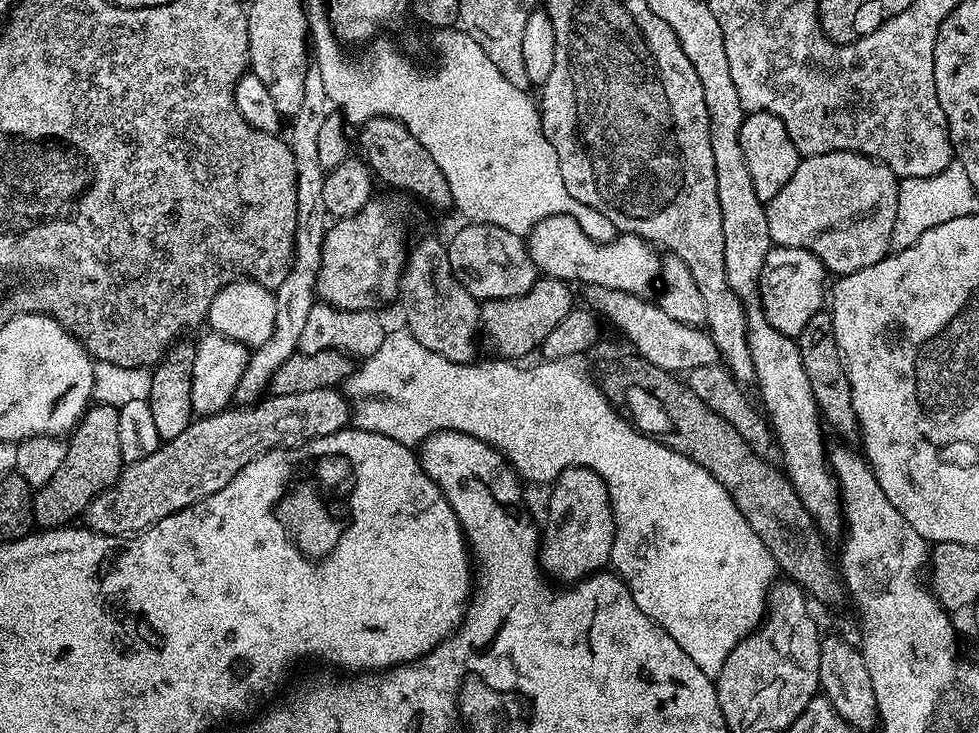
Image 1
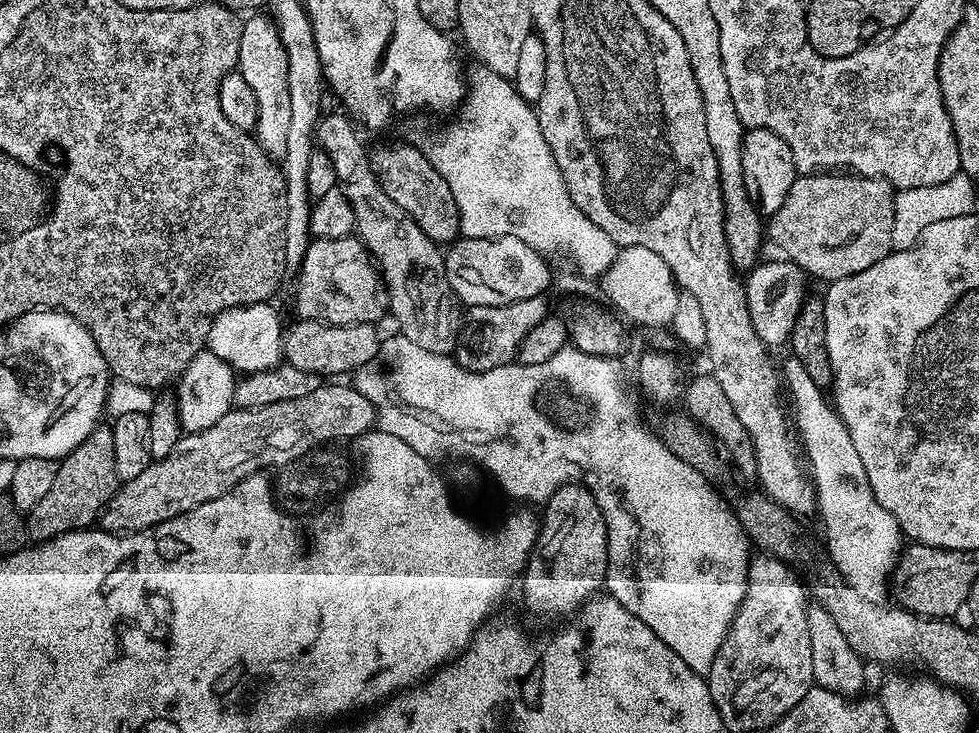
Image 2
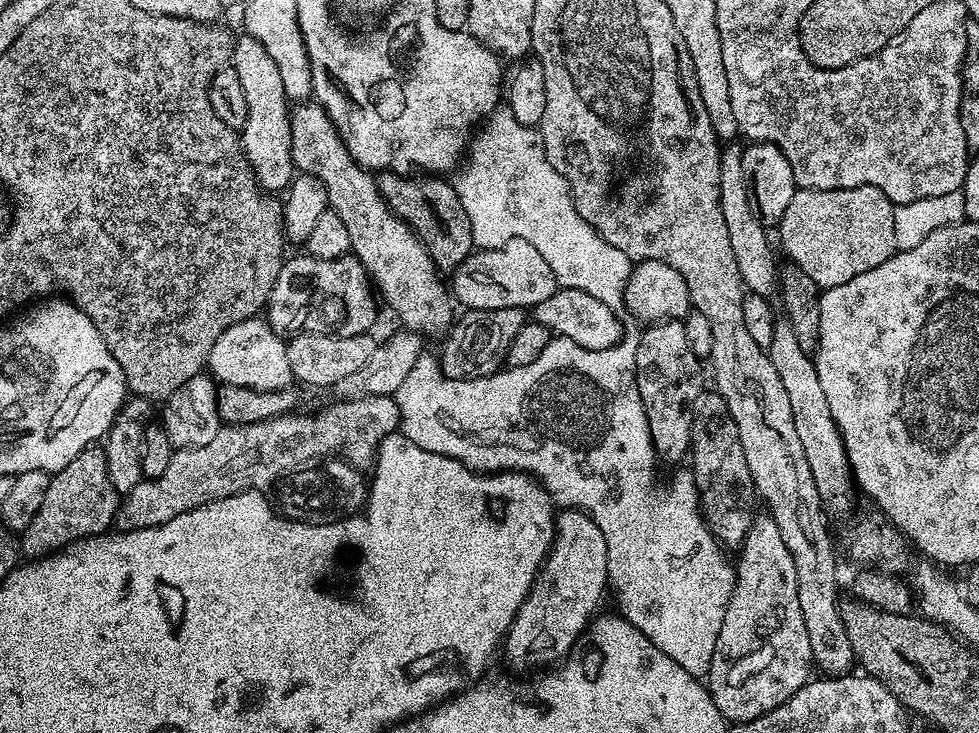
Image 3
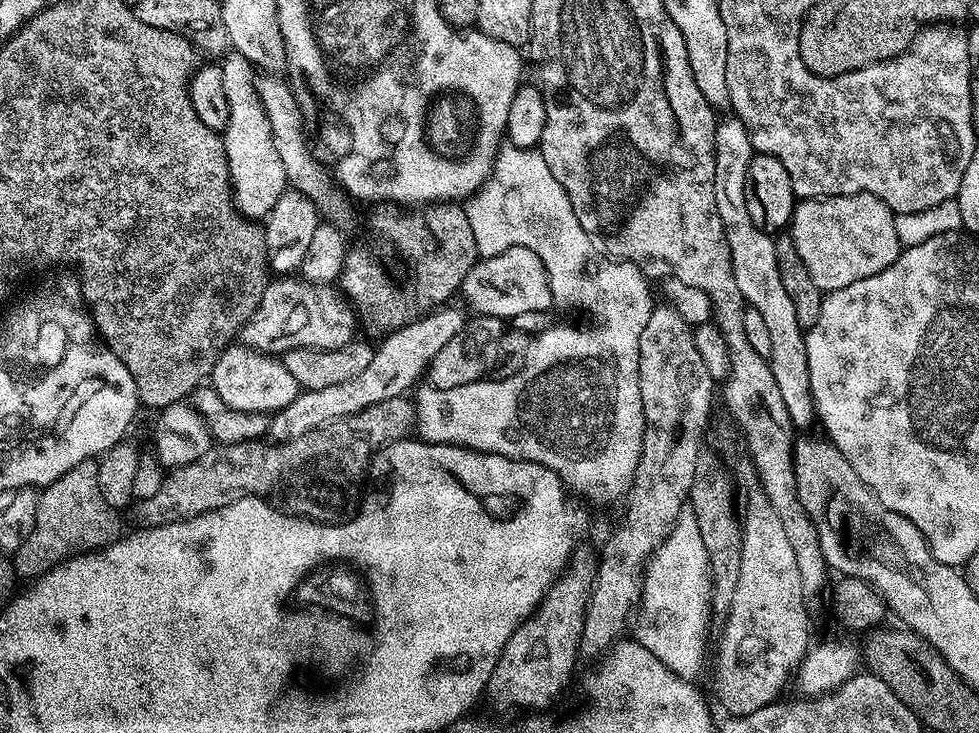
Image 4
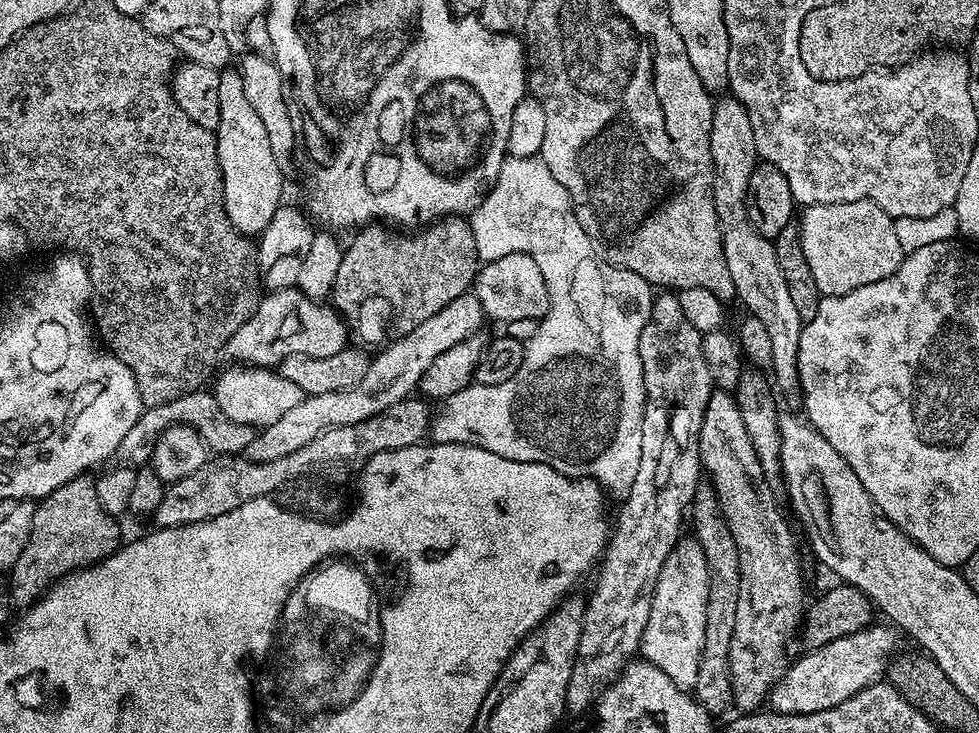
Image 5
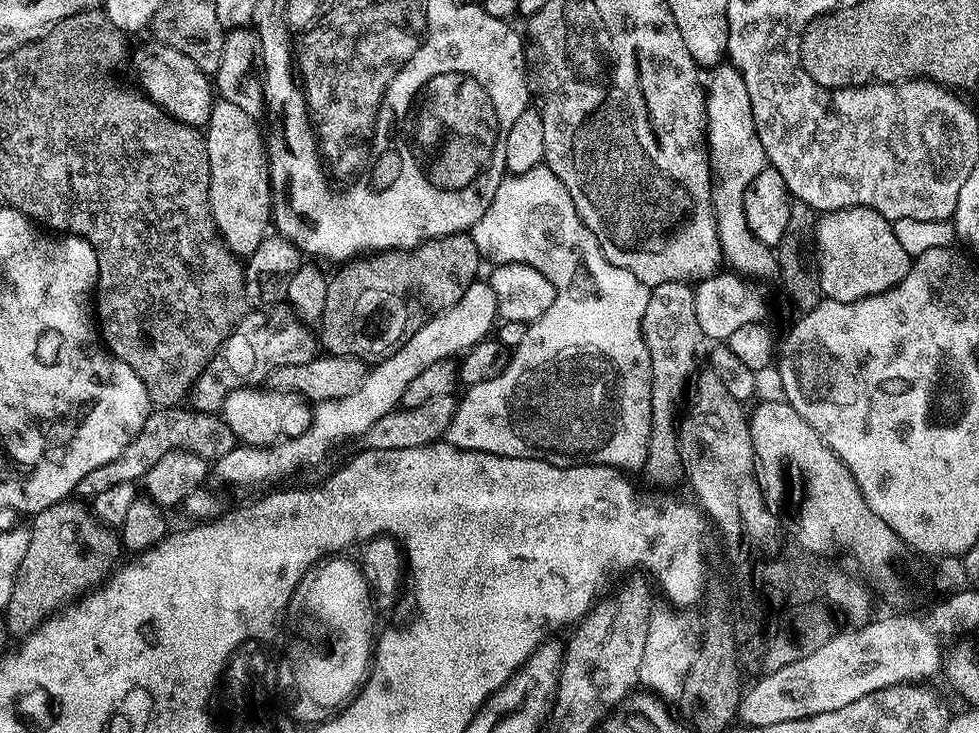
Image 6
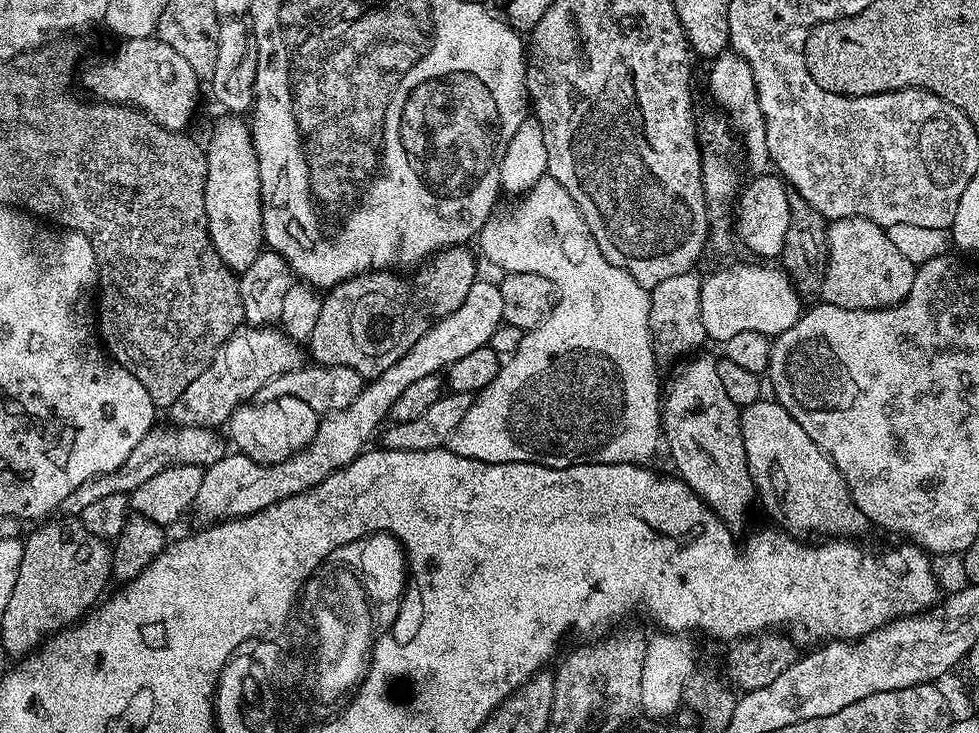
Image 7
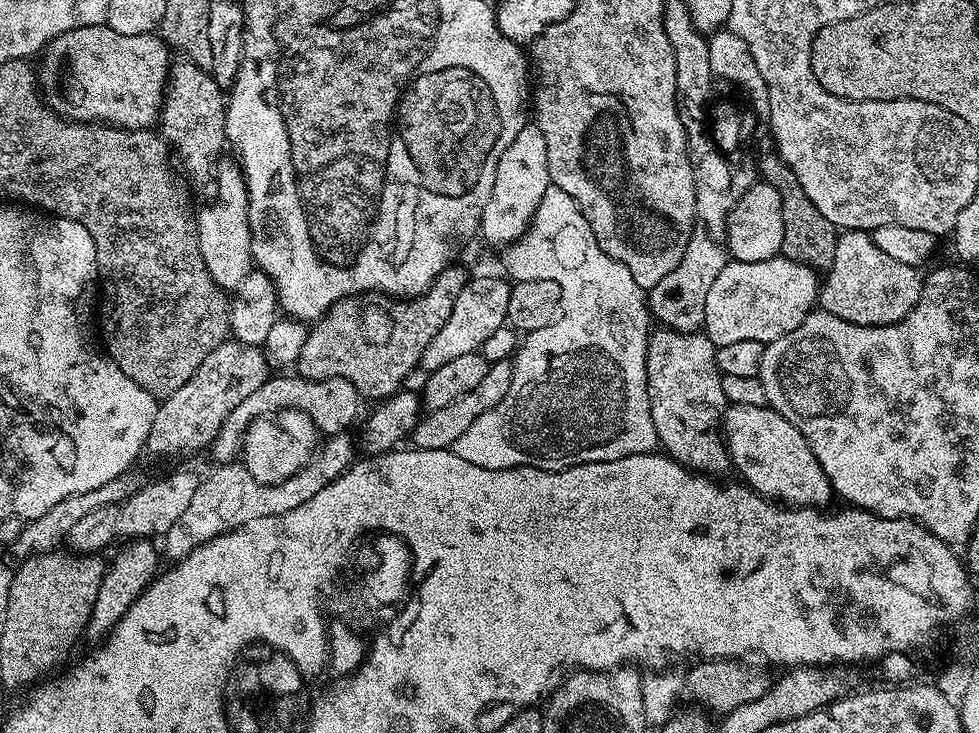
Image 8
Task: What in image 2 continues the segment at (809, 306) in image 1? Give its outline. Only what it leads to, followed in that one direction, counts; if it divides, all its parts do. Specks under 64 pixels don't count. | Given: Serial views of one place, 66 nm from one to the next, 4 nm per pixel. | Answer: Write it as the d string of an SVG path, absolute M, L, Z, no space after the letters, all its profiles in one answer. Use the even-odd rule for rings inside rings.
M787 258L780 260L768 260L757 263L756 267L747 273L743 281L744 293L746 294L746 306L750 310L750 322L754 326L754 334L764 347L775 350L789 343L794 330L794 322L802 310L806 293L809 291L809 281L806 273L798 265Z

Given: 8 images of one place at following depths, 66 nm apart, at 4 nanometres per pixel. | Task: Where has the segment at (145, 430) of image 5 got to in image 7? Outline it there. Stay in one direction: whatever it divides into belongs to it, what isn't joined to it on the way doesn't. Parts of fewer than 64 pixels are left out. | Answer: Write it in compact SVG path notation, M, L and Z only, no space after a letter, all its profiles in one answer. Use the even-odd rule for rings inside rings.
M193 424L160 427L153 426L146 433L142 442L138 442L138 446L130 450L130 458L126 458L122 466L109 472L102 472L94 478L86 478L82 486L74 486L74 490L70 490L70 494L66 494L66 498L61 502L59 511L79 517L80 512L86 510L86 506L100 501L101 498L106 498L109 494L130 494L135 488L142 486L142 482L150 482L154 474L158 474L173 464L198 464L201 468L206 469L214 462L221 460L226 454L225 437L223 435L220 437L216 428L199 428Z

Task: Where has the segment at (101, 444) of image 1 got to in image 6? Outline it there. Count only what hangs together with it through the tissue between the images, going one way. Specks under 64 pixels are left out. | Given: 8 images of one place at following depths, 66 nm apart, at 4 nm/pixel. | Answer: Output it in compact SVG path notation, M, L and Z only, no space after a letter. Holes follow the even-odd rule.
M79 499L59 500L57 504L51 504L49 508L43 508L41 512L35 513L31 520L30 546L22 558L22 566L18 566L10 602L2 616L9 633L16 638L27 636L53 612L82 596L87 590L101 585L112 575L118 564L116 559L119 558L120 552L122 553L122 541L119 535L108 525L103 524L94 515L91 507Z

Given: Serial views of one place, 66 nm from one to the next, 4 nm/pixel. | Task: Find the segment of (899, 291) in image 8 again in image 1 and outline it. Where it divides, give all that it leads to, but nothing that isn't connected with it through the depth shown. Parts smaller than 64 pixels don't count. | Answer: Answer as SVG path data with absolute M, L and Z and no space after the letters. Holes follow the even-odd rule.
M827 152L803 157L798 170L794 170L794 178L790 178L790 182L786 182L786 186L772 200L767 201L770 238L773 245L814 254L829 273L837 277L866 270L866 266L874 266L874 262L889 255L898 214L899 189L900 180L885 164L863 156L860 152Z

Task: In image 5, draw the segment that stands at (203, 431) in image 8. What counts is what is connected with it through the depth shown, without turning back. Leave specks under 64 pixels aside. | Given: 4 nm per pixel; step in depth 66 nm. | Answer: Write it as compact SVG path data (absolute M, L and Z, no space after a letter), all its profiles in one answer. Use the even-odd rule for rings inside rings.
M293 286L261 295L254 314L230 338L226 352L236 359L233 361L241 365L275 369L294 354L310 358L330 358L330 354L338 354L349 347L349 344L350 329L345 317L335 307L317 302Z

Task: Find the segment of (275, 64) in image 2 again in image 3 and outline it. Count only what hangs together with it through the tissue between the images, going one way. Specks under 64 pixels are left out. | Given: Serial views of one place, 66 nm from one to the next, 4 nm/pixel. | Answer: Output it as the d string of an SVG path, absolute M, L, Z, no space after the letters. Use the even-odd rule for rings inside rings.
M244 34L233 43L230 66L238 74L242 94L246 94L246 122L242 129L244 153L261 189L280 194L293 183L294 167L291 152L290 101L284 93L282 74L274 66L274 58L253 36Z

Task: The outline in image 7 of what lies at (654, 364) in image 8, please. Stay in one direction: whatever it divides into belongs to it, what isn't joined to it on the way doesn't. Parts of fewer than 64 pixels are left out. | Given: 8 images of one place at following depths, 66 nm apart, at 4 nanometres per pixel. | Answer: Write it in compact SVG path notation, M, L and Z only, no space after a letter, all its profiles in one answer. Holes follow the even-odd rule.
M704 354L693 355L672 385L667 385L662 400L662 440L668 443L679 479L689 484L725 524L737 526L757 499L742 442L741 409L730 402L718 378L716 360L700 355Z

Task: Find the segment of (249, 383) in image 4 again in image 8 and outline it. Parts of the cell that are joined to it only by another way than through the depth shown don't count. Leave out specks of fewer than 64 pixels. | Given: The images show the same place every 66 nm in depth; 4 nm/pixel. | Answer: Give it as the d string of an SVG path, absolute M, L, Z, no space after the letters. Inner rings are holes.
M288 408L273 416L260 416L244 431L244 468L250 470L252 477L260 484L281 484L286 478L301 472L314 459L318 448L316 436L316 423L300 410Z

